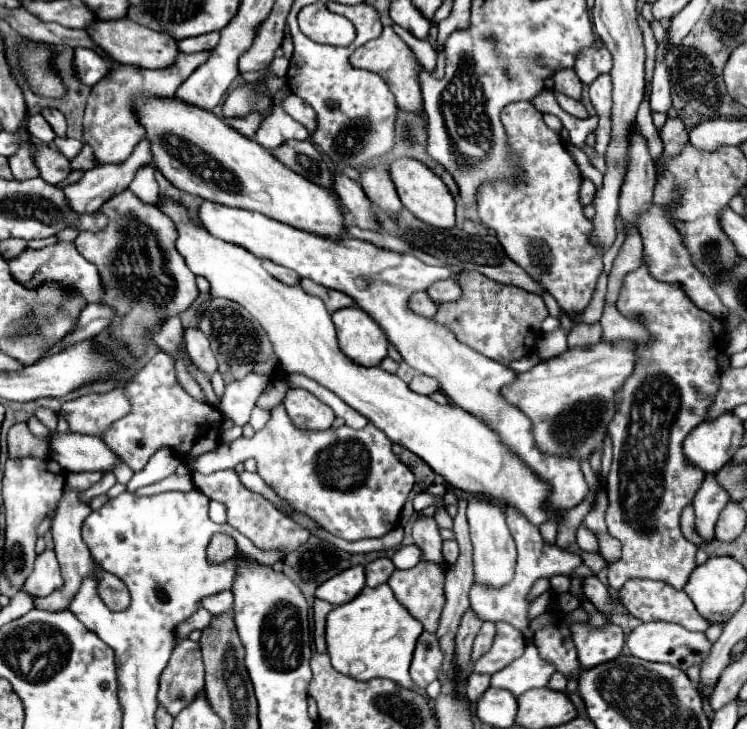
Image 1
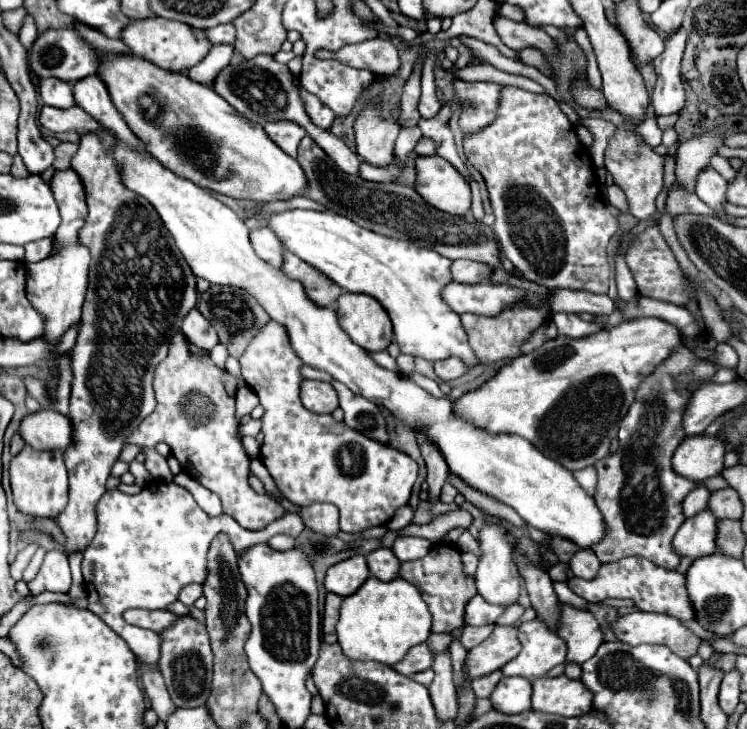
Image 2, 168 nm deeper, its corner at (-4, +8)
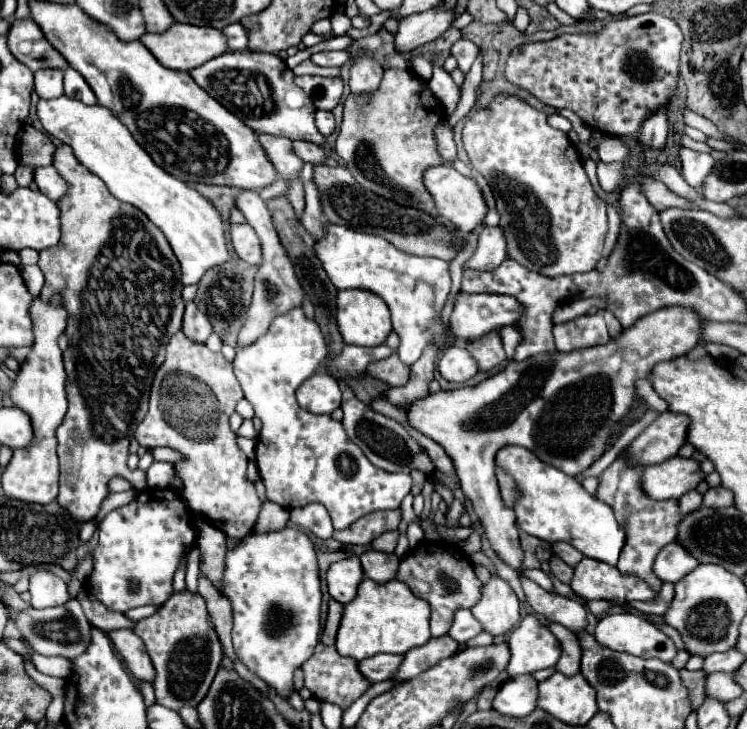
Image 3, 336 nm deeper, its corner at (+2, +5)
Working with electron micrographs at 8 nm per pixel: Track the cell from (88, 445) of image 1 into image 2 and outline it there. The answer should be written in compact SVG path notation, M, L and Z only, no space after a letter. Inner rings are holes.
M40 409L20 419L20 437L34 449L66 449L72 441L72 425L54 409Z

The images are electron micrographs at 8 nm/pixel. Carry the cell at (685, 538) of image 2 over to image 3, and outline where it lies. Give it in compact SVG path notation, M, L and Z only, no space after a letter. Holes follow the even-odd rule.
M670 542L666 544L660 554L656 556L654 562L654 572L658 574L660 580L664 582L678 582L684 578L690 570L694 570L700 562L680 544L680 542Z

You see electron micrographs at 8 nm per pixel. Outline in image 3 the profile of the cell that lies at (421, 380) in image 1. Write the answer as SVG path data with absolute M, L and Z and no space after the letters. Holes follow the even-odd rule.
M450 348L440 356L438 372L448 382L466 382L478 372L478 366L464 348Z

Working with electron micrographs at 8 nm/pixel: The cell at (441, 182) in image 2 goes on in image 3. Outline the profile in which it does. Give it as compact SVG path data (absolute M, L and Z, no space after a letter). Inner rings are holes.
M442 164L442 166L432 166L424 172L424 186L434 200L438 214L442 218L454 222L454 226L458 226L460 232L472 232L482 226L482 220L484 220L488 208L484 204L478 184L472 178L466 178L460 172L456 172L452 166Z

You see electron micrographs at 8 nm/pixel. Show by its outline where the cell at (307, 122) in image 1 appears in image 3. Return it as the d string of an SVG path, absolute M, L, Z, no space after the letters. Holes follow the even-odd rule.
M316 110L316 126L318 130L328 136L334 132L334 116L332 112L326 112L326 110Z

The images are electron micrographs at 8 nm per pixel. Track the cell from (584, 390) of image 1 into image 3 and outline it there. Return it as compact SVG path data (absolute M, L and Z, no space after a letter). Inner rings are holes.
M686 308L656 310L654 314L640 318L634 326L622 330L618 336L610 338L602 346L590 346L572 352L542 352L522 362L512 360L504 370L482 380L476 386L430 394L430 398L426 398L426 402L418 402L414 410L406 410L410 424L424 436L438 442L454 460L456 474L460 478L460 488L464 496L472 502L472 508L486 530L486 538L502 562L506 562L518 574L522 574L524 570L524 552L518 540L514 510L504 504L500 496L498 478L494 476L494 454L502 446L524 446L538 458L542 458L546 464L554 464L564 474L572 478L580 476L606 452L606 442L614 424L628 414L632 402L636 400L636 380L648 378L658 362L668 362L692 350L700 342L700 324L702 318L698 318L692 310Z

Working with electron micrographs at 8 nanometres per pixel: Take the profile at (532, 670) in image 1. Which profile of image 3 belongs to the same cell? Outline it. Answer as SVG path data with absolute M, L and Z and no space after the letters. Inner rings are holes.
M526 616L518 628L512 630L508 644L512 652L506 668L508 676L532 674L536 670L556 666L560 658L558 638L536 616Z

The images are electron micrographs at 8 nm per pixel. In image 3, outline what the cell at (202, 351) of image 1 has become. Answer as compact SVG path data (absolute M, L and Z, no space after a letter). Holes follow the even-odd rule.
M186 302L186 312L184 312L184 326L182 332L198 344L204 344L208 336L212 334L212 326L208 318L194 306L194 302Z

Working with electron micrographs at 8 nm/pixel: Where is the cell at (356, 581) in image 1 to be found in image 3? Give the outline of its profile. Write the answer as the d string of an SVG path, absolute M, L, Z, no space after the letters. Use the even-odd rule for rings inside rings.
M350 556L340 562L334 562L326 572L328 594L340 604L346 604L356 596L358 584L362 580L364 580L364 572L358 556Z

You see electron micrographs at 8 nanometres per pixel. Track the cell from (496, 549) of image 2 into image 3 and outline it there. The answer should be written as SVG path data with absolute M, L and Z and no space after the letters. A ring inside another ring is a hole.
M490 576L490 580L482 586L482 598L472 606L472 614L492 636L506 634L520 618L518 610L518 596L500 576Z

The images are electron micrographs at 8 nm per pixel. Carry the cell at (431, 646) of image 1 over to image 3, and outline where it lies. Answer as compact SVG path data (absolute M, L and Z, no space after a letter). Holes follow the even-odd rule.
M376 654L372 658L358 662L358 668L372 682L382 682L382 680L390 680L398 672L402 660L404 660L402 654Z

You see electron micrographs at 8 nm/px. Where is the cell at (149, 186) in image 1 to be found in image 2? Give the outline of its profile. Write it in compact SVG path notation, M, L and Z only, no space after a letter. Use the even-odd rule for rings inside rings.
M88 75L88 79L76 81L72 91L74 91L76 105L80 105L90 115L94 115L98 121L102 121L124 143L130 143L134 147L138 145L138 149L142 147L138 137L130 131L130 127L126 125L122 115L116 111L114 103L110 101L110 95L108 95L108 91L106 91L106 87L104 87L104 83L102 83L102 79L98 75Z

